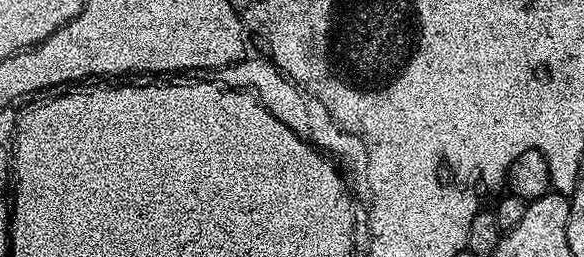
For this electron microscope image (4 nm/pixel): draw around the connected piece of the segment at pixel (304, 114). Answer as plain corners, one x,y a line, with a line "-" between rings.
246,56
240,62
234,62
232,66
224,66
216,71
215,78
220,85
228,89
244,90
252,94
258,102
264,104
267,112
271,112
271,116
275,116
275,120
287,124
287,128
291,128
306,142
320,143
321,134
317,131
319,129
317,120
319,104
315,104
313,94
309,94
309,90
305,90
305,86
301,86
301,82
293,78
291,71
281,70
280,66
273,63
272,58

